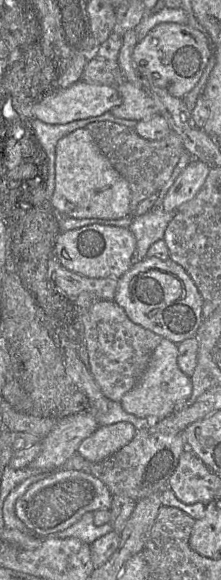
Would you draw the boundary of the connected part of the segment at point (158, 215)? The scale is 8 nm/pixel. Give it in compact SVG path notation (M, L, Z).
M163 207L151 209L141 216L127 216L121 219L77 219L66 216L61 225L61 231L75 230L92 224L111 225L129 228L137 241L137 261L147 257L148 250L157 241L164 239L165 231L175 212L167 212Z

